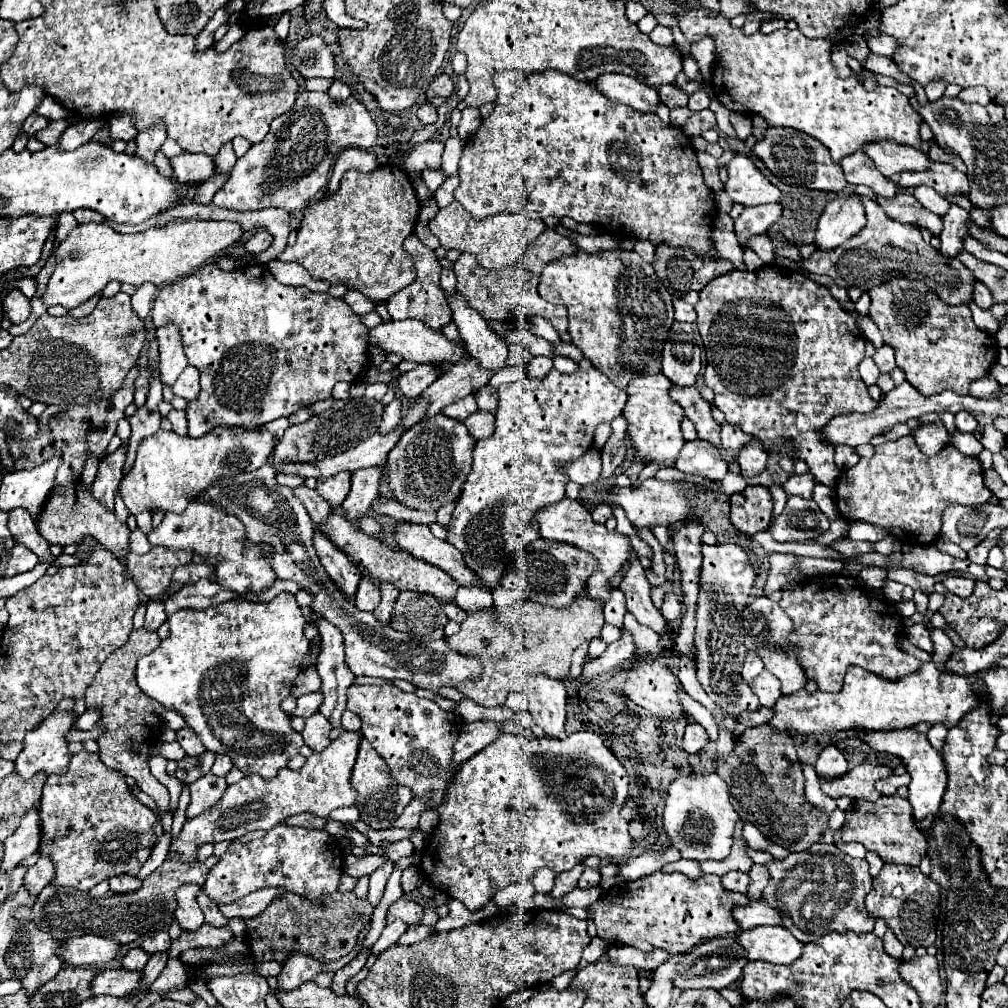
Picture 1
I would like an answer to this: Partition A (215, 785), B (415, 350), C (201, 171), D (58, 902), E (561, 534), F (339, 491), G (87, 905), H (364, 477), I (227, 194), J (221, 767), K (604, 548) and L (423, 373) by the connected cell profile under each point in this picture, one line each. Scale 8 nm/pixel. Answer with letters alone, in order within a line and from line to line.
A
B
C
D G
E K
F
H
I
J
L

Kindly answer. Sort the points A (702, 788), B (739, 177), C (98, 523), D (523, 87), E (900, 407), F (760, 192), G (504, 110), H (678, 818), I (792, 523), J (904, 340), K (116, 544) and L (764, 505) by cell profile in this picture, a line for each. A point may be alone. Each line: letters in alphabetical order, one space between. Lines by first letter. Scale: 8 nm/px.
A H
B F
C K
D G
E
I
J
L

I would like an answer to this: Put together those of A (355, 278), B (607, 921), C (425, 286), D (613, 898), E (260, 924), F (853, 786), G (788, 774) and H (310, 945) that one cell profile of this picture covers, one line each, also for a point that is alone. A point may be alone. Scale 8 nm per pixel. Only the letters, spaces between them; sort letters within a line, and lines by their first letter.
A
B D
C
E H
F
G

